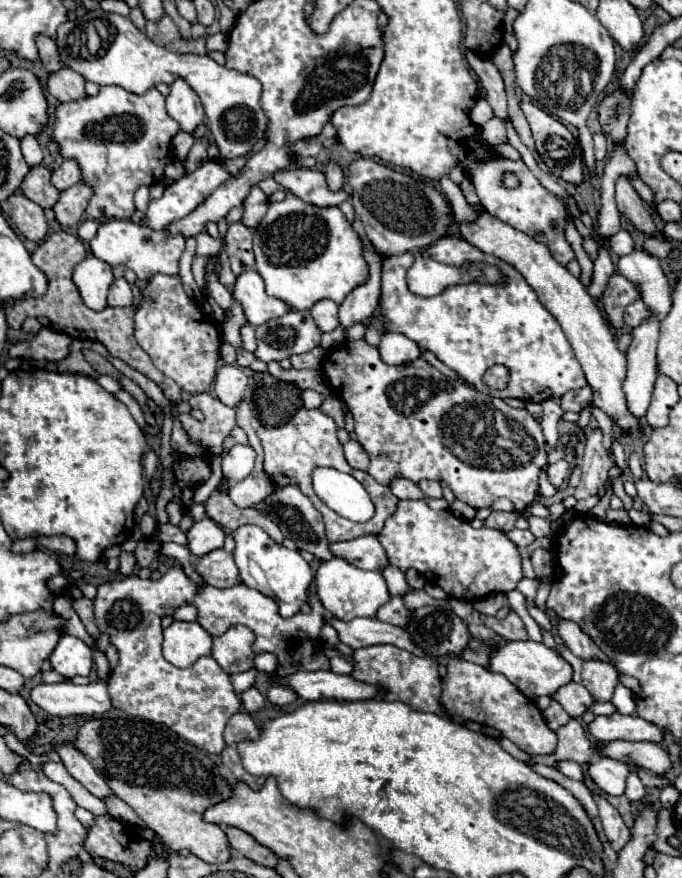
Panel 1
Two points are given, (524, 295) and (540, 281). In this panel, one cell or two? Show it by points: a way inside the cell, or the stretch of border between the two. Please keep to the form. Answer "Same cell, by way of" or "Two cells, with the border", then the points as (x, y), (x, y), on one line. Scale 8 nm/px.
Two cells, with the border (489, 254), (510, 263), (515, 267), (516, 272), (523, 275), (527, 283), (531, 285), (533, 291), (537, 294), (539, 301), (557, 319), (564, 334)

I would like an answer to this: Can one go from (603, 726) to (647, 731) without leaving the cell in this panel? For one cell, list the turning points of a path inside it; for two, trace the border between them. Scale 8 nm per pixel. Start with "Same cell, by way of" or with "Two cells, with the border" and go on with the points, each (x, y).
Same cell, by way of (625, 725)

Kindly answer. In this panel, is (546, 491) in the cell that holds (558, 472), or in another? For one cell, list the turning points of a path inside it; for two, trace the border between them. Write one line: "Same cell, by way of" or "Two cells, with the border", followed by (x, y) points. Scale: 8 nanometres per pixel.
Two cells, with the border (549, 463), (547, 471), (549, 481), (551, 481), (551, 483), (558, 489)

